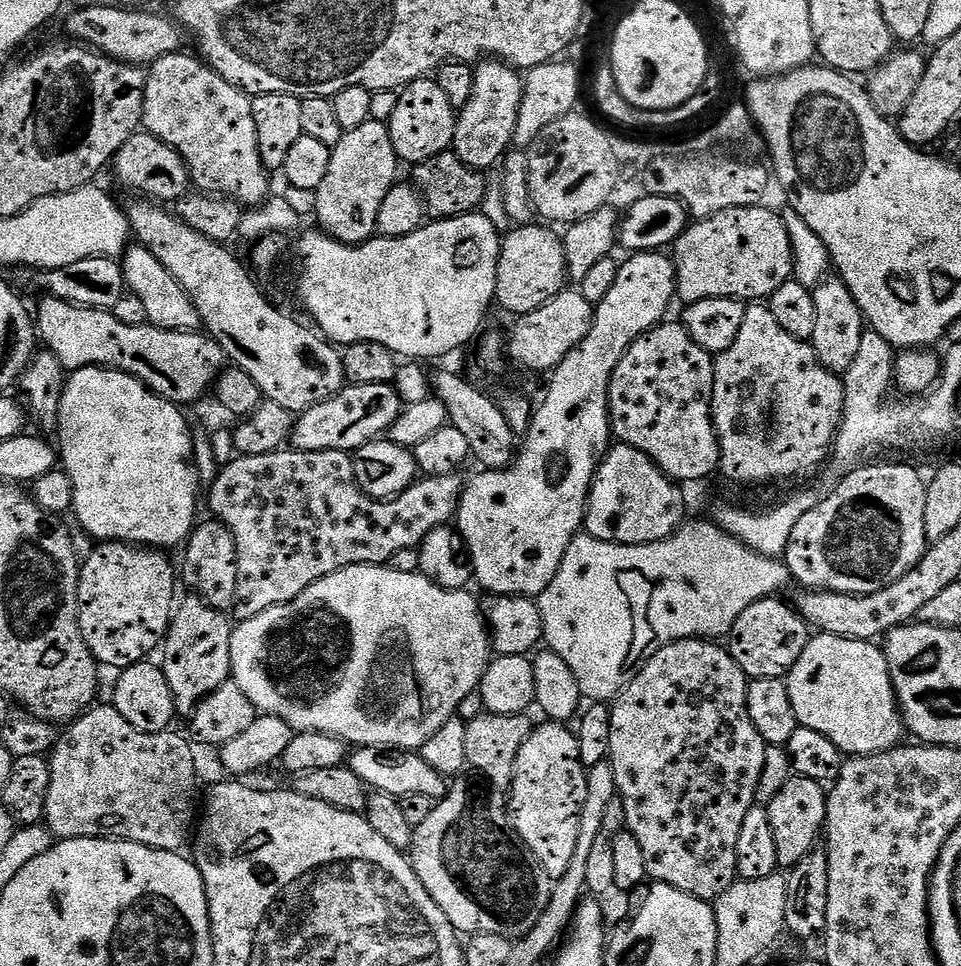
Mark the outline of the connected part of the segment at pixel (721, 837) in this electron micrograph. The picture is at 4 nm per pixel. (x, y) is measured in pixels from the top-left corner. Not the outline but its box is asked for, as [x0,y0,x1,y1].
[608,638,769,902]

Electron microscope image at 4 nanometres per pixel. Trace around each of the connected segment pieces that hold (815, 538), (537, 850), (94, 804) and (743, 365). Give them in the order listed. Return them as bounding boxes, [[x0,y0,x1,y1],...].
[[782,464,930,596],[507,722,588,881],[44,702,198,852],[712,302,844,484]]

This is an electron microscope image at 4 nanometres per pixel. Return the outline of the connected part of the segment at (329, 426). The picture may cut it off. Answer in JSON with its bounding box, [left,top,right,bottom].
[291,384,401,454]

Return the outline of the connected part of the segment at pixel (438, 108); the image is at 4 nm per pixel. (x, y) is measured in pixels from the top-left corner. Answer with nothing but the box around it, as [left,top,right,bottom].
[386,79,458,165]

